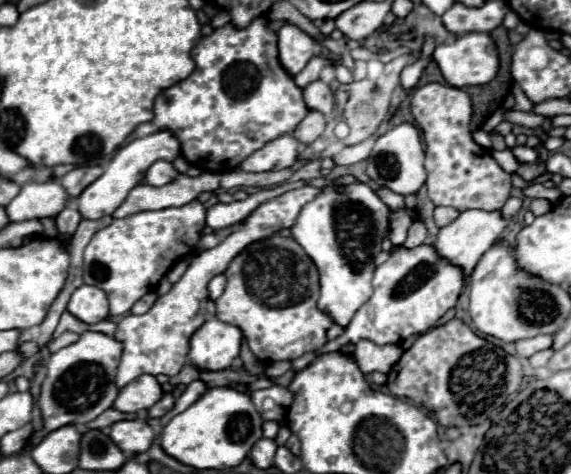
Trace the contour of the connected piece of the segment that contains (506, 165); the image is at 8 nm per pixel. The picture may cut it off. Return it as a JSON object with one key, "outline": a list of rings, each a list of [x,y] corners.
{"outline":[[[506,149],[506,151],[492,151],[492,157],[498,161],[498,165],[500,165],[504,171],[508,171],[508,173],[516,173],[516,169],[518,169],[518,161],[514,159],[514,155],[512,155],[510,149]]]}

